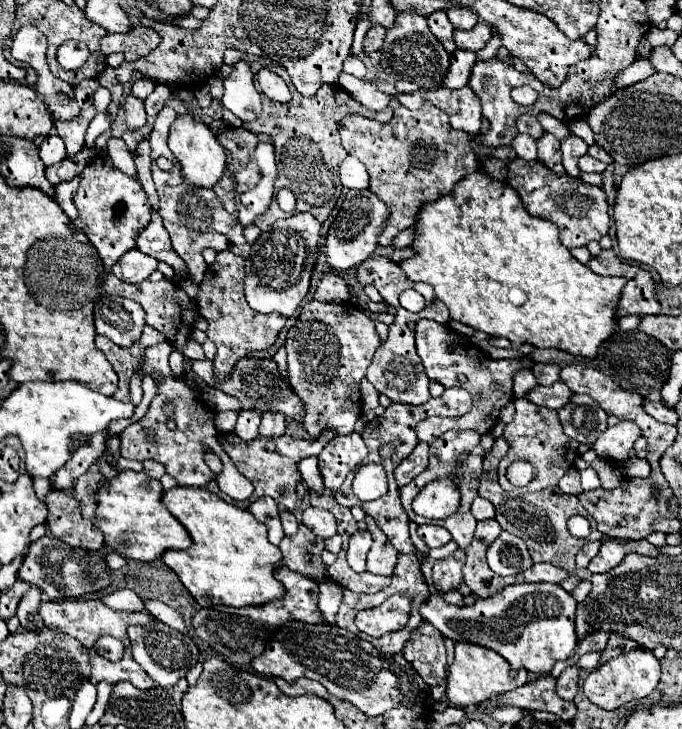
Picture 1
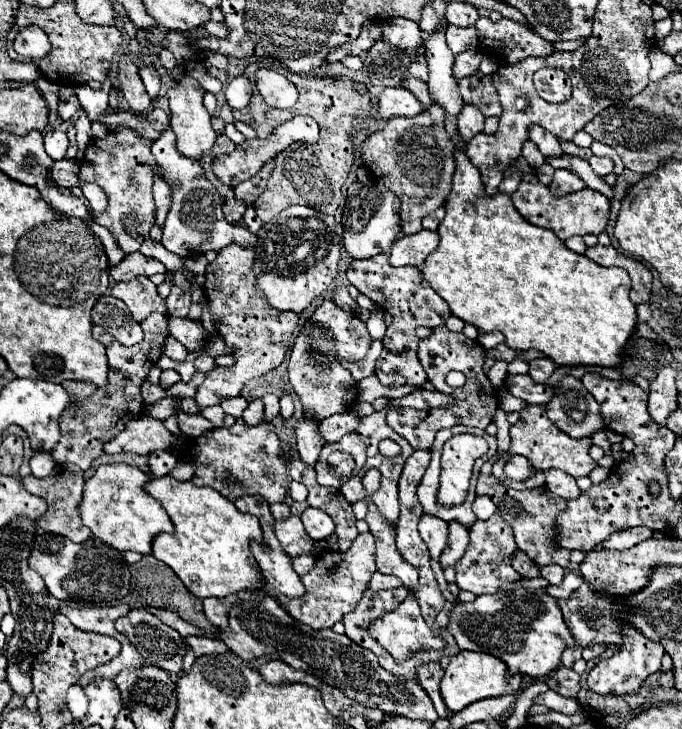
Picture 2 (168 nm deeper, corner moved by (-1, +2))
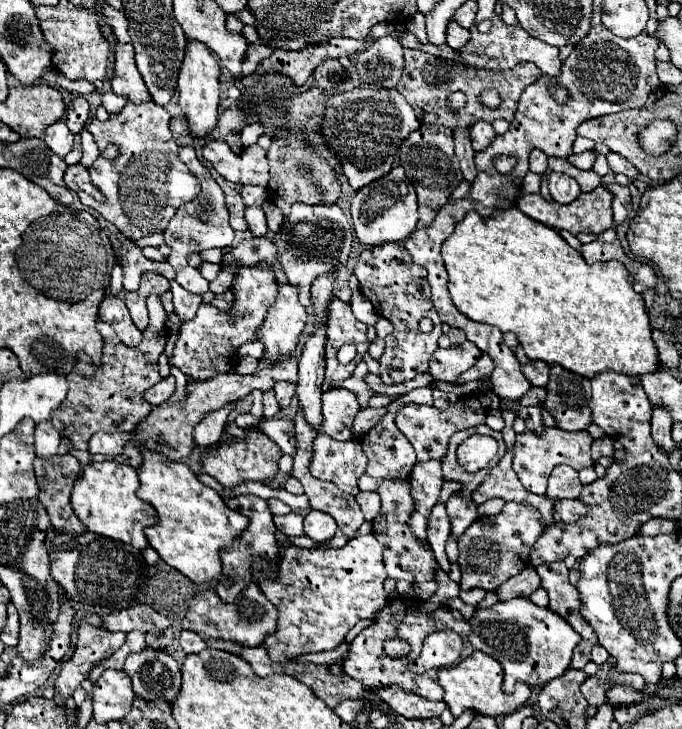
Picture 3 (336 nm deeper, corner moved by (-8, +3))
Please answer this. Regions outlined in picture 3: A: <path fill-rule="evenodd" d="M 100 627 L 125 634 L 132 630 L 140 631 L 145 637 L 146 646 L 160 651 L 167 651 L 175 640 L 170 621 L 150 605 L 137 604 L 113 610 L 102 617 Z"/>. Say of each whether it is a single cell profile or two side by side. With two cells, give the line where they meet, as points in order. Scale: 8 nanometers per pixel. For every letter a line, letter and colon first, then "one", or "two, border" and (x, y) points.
A: one

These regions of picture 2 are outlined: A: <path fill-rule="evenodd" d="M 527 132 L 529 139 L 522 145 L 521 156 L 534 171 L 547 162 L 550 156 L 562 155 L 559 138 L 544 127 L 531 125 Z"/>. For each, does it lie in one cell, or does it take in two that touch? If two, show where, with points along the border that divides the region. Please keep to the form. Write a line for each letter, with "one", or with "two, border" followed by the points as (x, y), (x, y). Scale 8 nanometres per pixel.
A: two, border (529, 138), (538, 149), (546, 159)

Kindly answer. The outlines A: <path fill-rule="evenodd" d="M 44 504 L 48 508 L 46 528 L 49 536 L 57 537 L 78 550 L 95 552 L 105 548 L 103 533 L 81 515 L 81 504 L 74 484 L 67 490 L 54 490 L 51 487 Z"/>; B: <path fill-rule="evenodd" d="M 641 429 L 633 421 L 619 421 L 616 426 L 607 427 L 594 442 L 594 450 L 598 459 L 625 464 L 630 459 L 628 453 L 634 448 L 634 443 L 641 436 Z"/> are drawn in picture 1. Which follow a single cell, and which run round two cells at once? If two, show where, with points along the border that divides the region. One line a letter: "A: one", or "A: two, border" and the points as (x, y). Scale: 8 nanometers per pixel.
A: one
B: one

